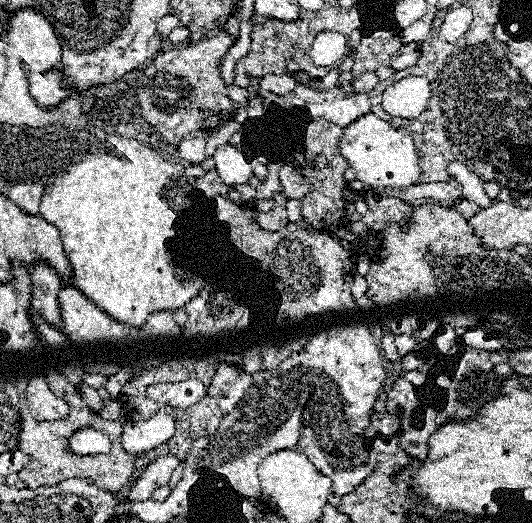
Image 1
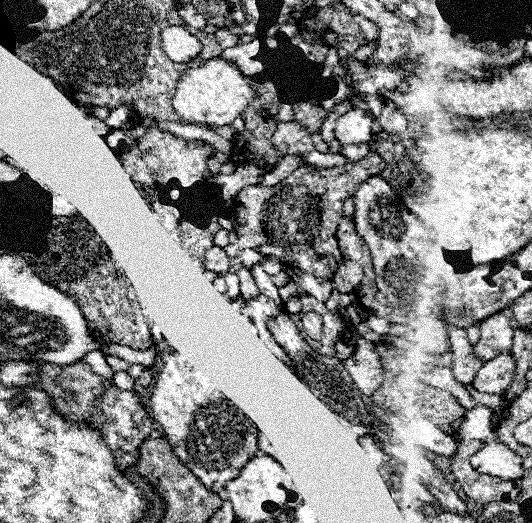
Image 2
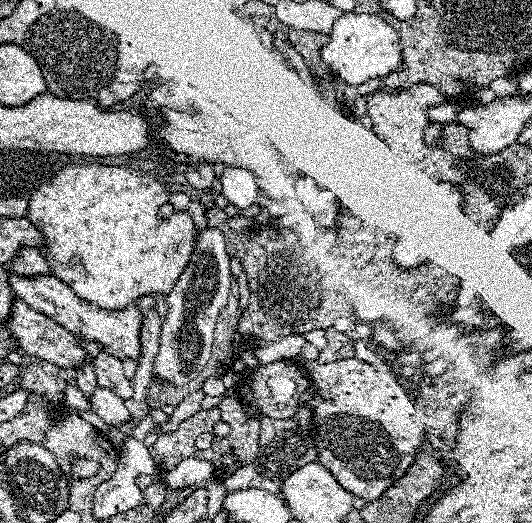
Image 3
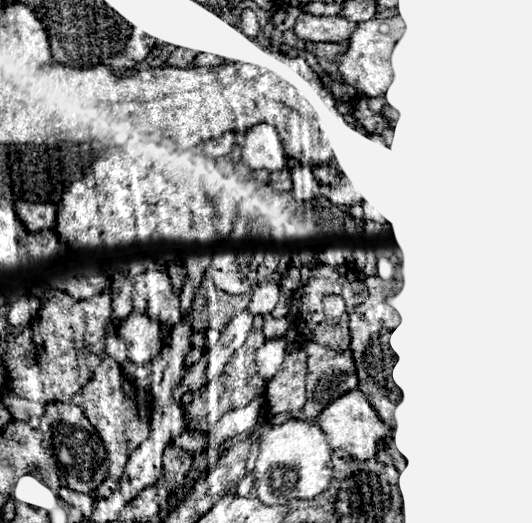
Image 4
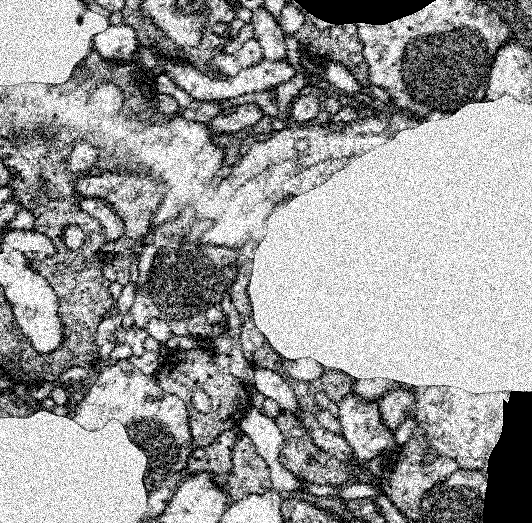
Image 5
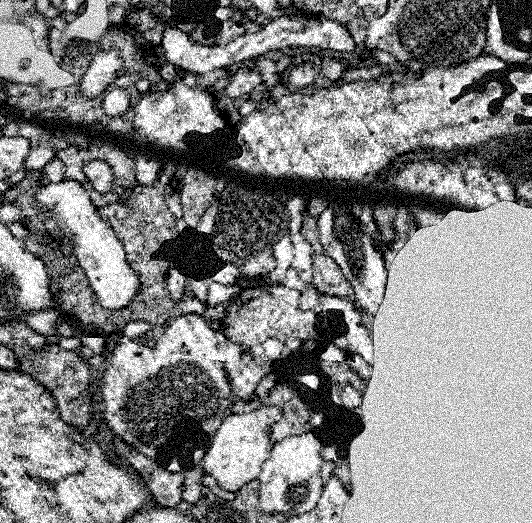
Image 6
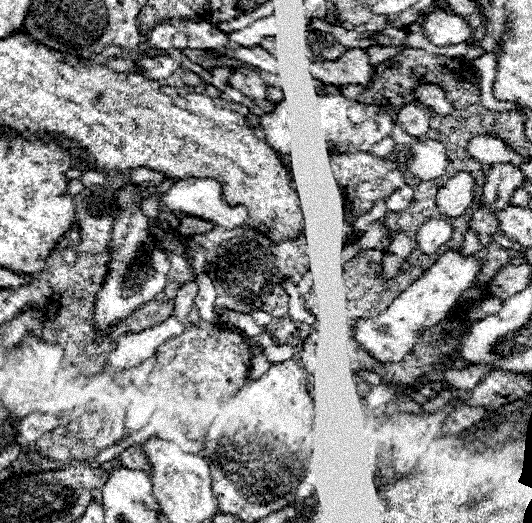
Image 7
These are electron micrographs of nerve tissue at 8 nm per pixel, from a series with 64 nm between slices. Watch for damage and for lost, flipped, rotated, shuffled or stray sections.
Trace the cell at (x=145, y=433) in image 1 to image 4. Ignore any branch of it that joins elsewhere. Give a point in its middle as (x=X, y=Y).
(x=229, y=426)

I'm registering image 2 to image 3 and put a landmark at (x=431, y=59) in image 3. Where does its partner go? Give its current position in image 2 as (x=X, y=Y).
(x=154, y=94)

